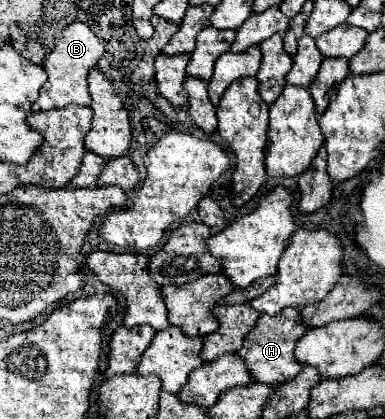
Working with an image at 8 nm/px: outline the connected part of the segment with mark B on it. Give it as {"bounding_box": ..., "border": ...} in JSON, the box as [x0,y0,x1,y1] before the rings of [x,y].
{"bounding_box":[32,23,104,111],"border":[[[70,23],[66,29],[56,31],[54,45],[50,53],[44,57],[44,71],[48,75],[48,81],[44,87],[40,87],[40,97],[32,105],[32,111],[48,111],[66,107],[70,103],[74,105],[90,105],[90,93],[86,87],[86,75],[92,67],[96,67],[98,59],[104,55],[104,43],[90,31],[84,23]]]}

